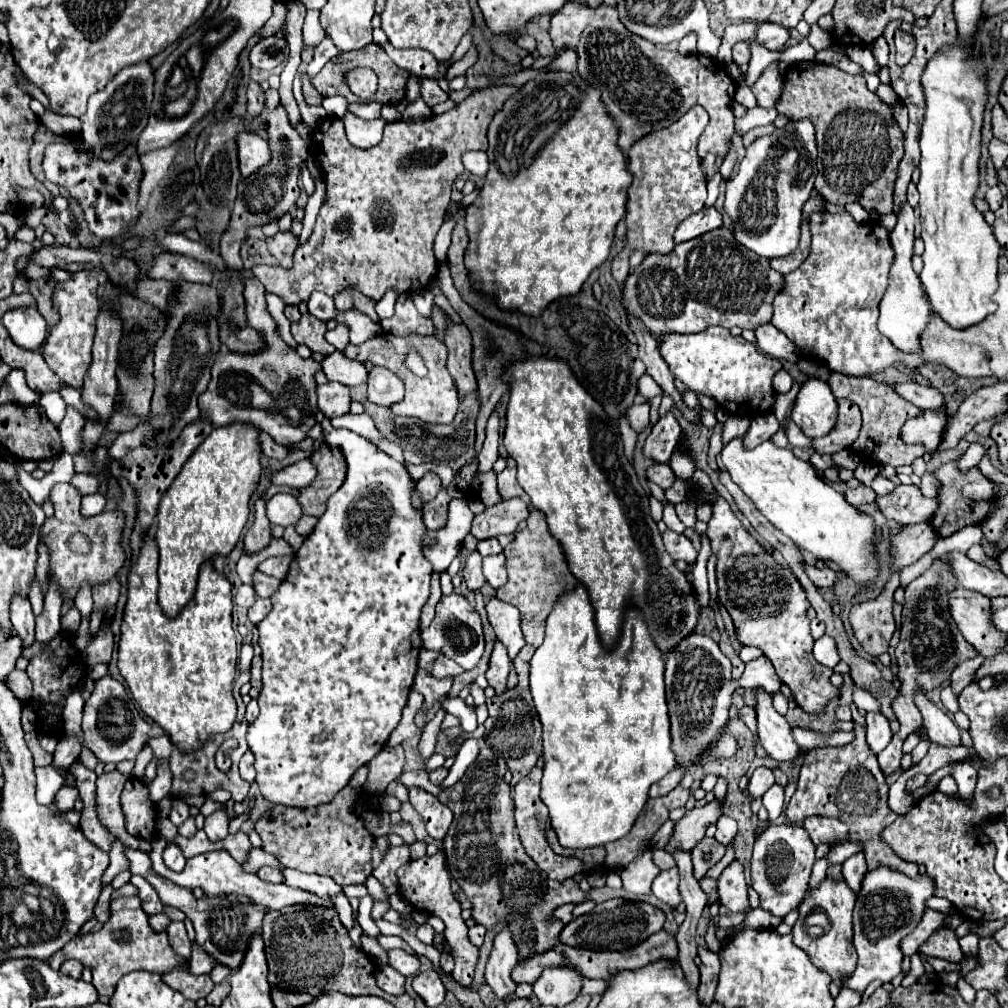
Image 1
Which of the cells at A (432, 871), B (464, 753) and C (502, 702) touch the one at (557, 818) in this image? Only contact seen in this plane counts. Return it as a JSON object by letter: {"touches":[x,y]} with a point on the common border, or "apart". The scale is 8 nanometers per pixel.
{"A":"apart","B":"apart","C":{"touches":[539,721]}}

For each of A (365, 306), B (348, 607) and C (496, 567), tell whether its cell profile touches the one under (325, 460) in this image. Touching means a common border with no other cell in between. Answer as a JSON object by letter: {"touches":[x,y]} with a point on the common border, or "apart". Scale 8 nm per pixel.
{"A":"apart","B":{"touches":[345,473]},"C":"apart"}

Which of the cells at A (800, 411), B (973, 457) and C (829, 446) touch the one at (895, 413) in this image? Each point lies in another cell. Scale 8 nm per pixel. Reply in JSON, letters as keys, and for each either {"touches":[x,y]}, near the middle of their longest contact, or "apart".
{"A":{"touches":[831,391]},"B":"apart","C":{"touches":[861,417]}}

